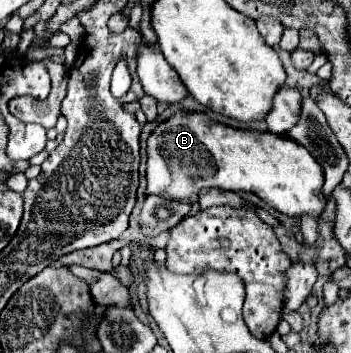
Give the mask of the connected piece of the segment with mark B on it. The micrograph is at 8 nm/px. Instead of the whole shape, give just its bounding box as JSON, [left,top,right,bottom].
[146,87,326,217]

